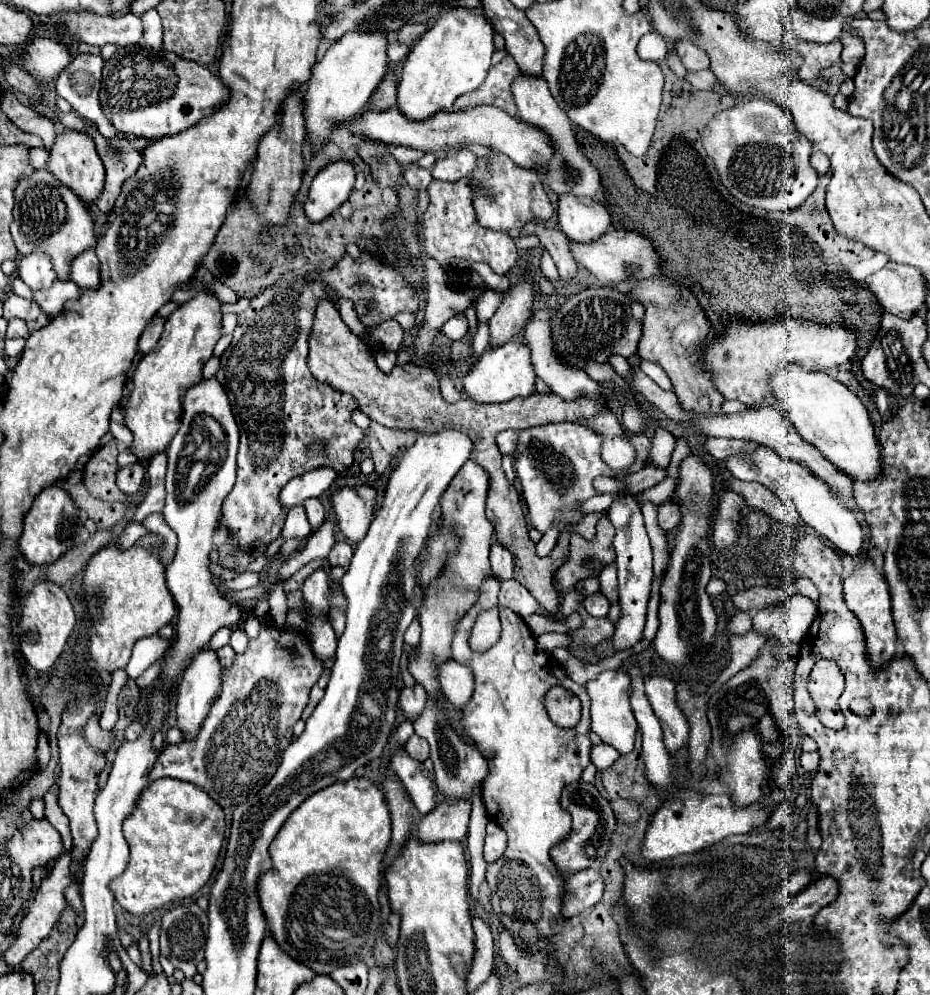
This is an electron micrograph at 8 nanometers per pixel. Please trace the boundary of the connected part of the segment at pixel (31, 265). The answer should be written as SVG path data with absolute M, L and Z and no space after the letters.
M32 251L18 259L18 277L34 291L46 289L58 279L50 255L40 251Z

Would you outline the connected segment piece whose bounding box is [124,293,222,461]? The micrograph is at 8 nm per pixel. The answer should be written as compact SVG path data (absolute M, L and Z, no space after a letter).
M198 293L166 319L158 345L138 361L132 373L134 389L124 407L124 425L134 437L128 449L138 457L138 461L164 453L176 435L182 415L182 397L188 387L202 381L202 365L212 357L212 349L220 339L220 317L220 301L212 293Z

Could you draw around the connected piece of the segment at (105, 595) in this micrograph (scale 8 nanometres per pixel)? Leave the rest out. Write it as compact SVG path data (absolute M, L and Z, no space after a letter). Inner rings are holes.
M146 535L134 547L118 551L114 545L100 549L84 569L84 593L88 607L98 607L90 613L90 663L96 677L124 669L132 647L138 639L158 633L160 627L168 625L176 615L174 599L164 583L164 565L160 563L158 551L162 547L162 537ZM156 541L156 547L152 545Z

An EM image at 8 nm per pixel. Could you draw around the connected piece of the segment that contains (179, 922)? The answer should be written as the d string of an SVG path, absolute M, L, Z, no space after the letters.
M196 903L178 905L178 907L170 909L170 911L162 917L160 953L166 955L166 957L172 961L172 965L174 965L176 969L184 971L184 975L186 975L188 979L192 979L194 973L196 973L198 961L204 959L206 935L208 935L208 915L206 915L206 911L202 911Z

